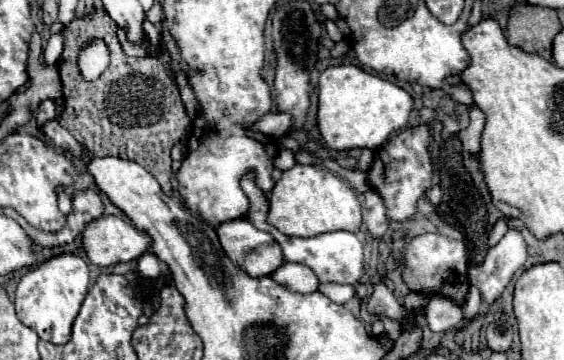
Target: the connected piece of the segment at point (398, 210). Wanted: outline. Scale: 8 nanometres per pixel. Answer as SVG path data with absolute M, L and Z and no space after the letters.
M418 125L414 129L406 129L394 135L378 153L368 171L368 179L372 187L380 193L386 203L388 217L394 221L406 221L416 213L416 201L430 187L432 163L428 155L428 147L432 143L432 133L426 125Z

